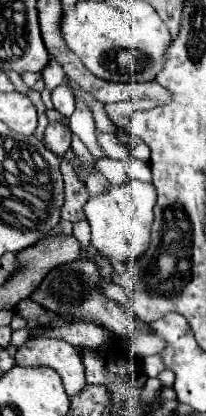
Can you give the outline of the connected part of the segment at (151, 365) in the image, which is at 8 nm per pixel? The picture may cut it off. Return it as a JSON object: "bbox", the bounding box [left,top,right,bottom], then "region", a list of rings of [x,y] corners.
{"bbox":[144,354,166,376],"region":[[[156,354],[156,356],[146,356],[146,358],[144,358],[144,370],[146,370],[148,376],[158,376],[164,368],[166,368],[166,366],[164,366],[160,354]]]}

